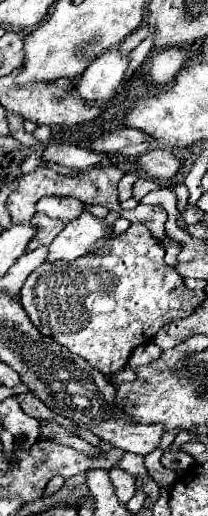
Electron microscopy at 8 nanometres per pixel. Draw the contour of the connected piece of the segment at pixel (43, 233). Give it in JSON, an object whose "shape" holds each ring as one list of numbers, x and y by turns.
{"shape":[[35,214,31,218,31,224,39,228,37,236,31,240,31,244,27,246,27,252,29,250,35,250,37,246,43,246,43,244,51,244,55,234,59,234,63,230,63,226,67,226,65,222,55,222,55,218,47,218,45,214]]}

